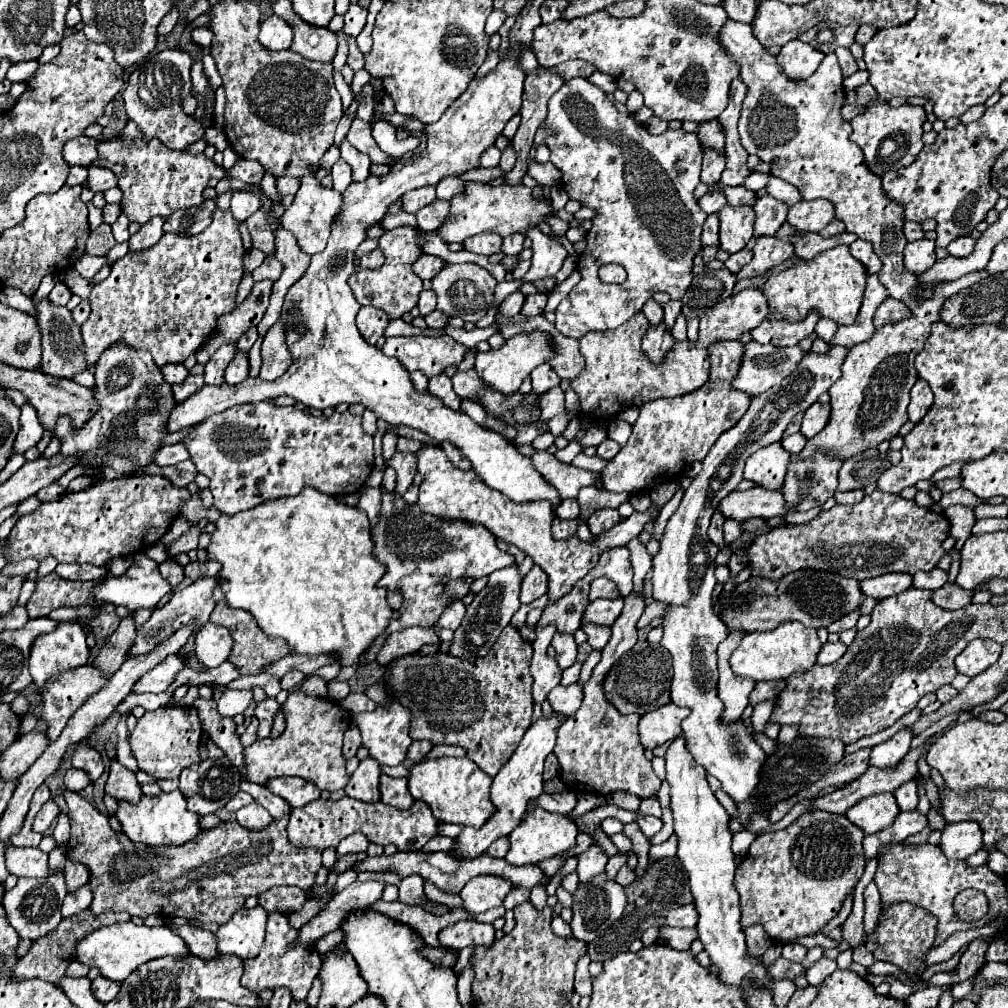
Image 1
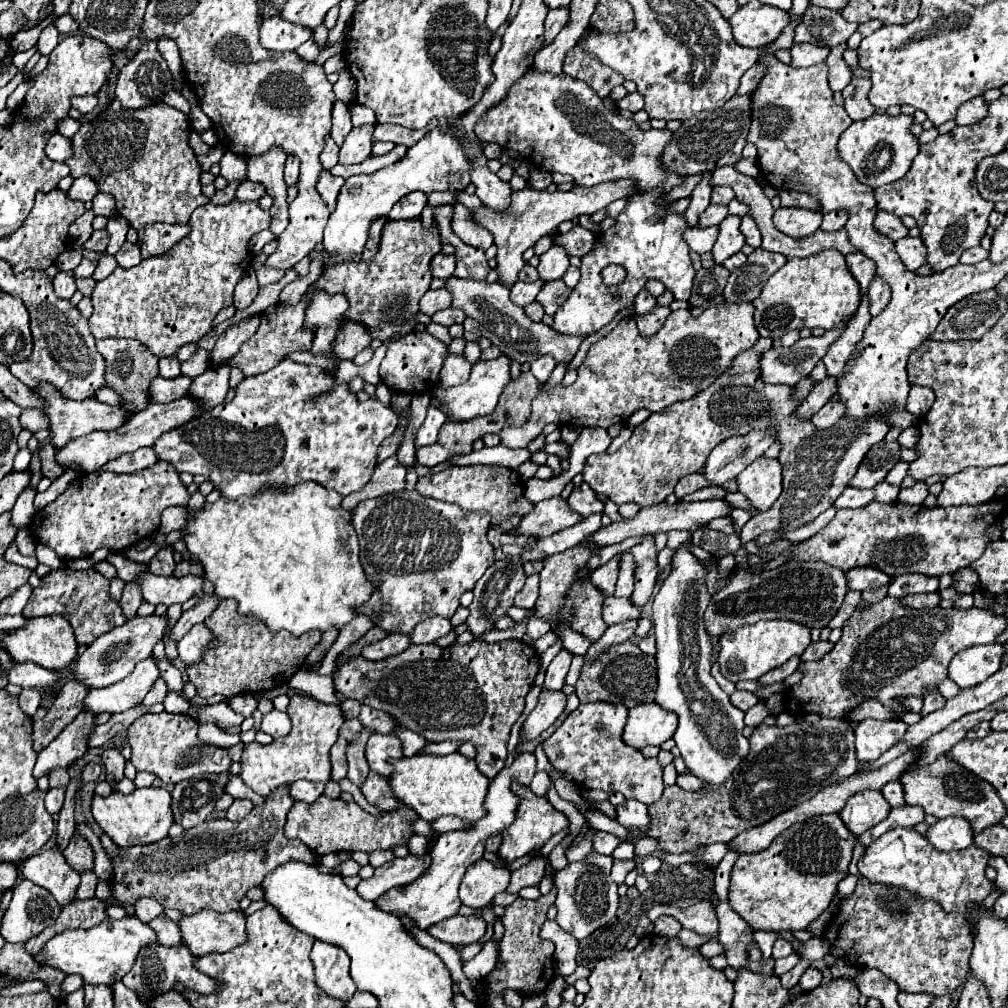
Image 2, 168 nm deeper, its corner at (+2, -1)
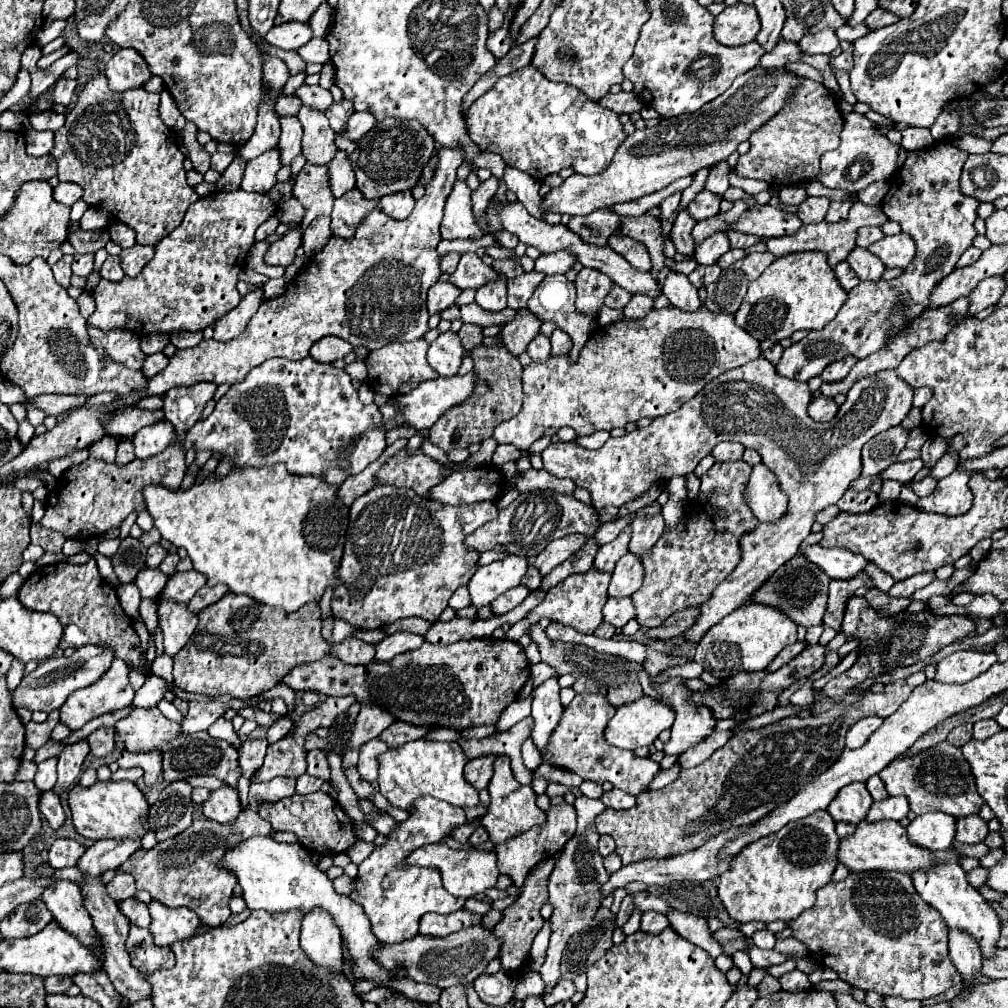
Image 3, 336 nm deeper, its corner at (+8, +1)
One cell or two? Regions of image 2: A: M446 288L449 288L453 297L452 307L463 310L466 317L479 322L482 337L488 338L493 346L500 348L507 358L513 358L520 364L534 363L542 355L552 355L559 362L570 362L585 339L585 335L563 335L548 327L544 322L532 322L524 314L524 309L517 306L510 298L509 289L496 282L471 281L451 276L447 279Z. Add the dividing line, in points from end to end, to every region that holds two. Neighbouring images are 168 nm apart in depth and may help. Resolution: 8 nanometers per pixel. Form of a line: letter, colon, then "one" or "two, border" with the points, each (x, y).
A: one

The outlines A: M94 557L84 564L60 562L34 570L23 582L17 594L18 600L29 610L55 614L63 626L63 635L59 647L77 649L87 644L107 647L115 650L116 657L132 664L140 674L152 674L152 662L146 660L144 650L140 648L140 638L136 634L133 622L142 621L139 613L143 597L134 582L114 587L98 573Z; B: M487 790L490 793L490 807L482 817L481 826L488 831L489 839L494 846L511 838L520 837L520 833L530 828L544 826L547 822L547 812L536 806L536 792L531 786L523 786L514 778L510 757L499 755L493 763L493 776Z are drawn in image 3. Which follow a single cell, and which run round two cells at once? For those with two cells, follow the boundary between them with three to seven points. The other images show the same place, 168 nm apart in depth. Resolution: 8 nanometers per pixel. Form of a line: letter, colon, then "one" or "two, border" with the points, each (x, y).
A: two, border (116, 587), (115, 593), (119, 600), (119, 605), (133, 621)
B: one

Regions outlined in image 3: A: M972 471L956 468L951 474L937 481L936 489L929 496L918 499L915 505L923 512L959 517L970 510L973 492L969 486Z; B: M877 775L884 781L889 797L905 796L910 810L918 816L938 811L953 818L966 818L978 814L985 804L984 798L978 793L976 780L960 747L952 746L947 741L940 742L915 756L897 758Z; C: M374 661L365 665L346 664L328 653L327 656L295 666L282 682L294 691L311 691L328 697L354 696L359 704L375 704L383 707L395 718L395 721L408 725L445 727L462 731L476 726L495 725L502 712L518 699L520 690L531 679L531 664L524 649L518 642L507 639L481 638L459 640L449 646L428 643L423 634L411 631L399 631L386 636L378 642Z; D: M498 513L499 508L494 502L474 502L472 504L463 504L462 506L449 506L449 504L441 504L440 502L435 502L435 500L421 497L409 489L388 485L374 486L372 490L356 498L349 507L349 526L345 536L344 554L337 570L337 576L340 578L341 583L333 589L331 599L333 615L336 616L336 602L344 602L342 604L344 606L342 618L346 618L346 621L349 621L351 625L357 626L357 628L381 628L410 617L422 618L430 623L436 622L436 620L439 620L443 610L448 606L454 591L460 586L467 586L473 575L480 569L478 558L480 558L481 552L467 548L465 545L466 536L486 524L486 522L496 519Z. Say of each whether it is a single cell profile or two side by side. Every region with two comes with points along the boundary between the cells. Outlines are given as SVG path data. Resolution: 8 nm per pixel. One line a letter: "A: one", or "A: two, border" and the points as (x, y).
A: one
B: one
C: two, border (426, 641), (419, 647), (398, 653), (390, 660), (374, 660)
D: one

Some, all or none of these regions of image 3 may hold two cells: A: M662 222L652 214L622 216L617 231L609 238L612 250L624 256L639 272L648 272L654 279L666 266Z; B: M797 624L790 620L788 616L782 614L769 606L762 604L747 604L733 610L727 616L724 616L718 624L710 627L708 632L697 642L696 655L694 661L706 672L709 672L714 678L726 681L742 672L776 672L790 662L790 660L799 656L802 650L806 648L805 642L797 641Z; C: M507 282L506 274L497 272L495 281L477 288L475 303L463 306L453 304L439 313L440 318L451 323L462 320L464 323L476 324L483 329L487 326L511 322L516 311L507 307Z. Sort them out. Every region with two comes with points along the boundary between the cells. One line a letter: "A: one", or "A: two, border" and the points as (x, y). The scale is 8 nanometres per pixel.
A: two, border (617, 231), (619, 230), (632, 237), (645, 247), (651, 261), (649, 272)
B: two, border (796, 642), (782, 650), (765, 667), (765, 670)
C: two, border (474, 303), (492, 312), (497, 312), (506, 307)

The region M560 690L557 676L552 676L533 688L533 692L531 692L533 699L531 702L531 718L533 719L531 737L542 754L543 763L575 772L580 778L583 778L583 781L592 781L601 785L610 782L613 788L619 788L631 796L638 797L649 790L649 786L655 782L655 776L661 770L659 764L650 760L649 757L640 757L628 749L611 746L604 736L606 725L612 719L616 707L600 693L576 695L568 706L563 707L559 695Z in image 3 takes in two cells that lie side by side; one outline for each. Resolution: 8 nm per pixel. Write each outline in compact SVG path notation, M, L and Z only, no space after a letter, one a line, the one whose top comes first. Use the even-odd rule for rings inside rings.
M557 676L544 680L542 684L533 688L531 692L531 718L533 719L532 740L542 754L548 743L549 736L553 733L560 721L564 710L561 704Z
M600 693L576 695L568 706L564 707L560 721L549 736L545 751L542 753L543 763L566 768L583 778L603 785L610 782L613 788L619 788L631 796L638 797L649 790L655 782L660 766L649 757L640 757L628 749L611 746L606 740L605 728L612 719L616 707Z

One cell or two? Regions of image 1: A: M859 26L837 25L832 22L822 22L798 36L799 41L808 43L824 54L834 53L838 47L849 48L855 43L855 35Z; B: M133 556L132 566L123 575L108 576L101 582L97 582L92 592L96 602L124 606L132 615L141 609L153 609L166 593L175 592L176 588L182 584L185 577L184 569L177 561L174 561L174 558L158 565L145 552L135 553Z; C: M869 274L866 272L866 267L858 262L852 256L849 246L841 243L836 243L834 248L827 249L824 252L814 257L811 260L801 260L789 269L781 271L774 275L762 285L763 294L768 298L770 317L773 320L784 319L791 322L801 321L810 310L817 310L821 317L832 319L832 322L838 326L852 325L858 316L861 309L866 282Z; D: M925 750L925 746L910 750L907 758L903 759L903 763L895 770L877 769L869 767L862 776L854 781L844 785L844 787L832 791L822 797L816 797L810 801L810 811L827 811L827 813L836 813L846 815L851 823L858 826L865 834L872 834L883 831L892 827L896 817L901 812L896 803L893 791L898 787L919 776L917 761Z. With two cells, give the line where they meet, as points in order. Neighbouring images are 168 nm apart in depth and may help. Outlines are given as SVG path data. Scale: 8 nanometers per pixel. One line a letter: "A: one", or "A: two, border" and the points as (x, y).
A: one
B: two, border (159, 565), (159, 572), (169, 585), (171, 591)
C: one
D: two, border (892, 793), (889, 791), (879, 792), (861, 798), (845, 814)

